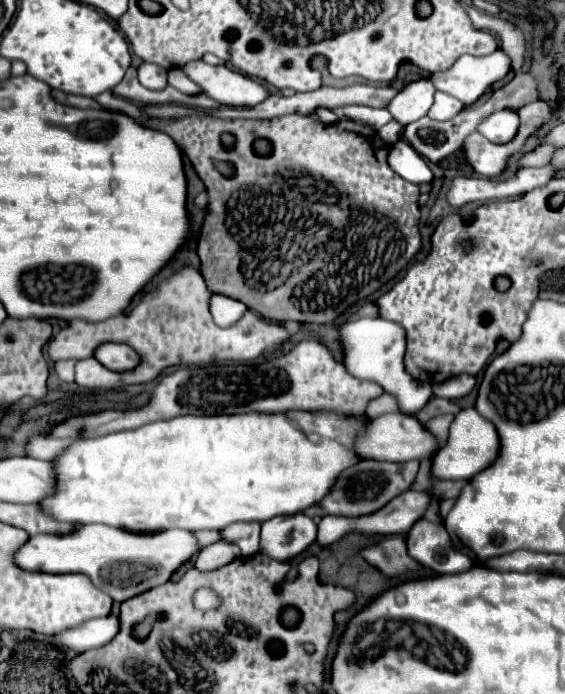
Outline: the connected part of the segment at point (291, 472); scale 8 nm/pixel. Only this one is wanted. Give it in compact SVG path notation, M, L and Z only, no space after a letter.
M290 411L290 413L246 413L246 415L214 415L214 417L196 417L196 415L184 415L174 417L168 421L156 421L148 423L134 431L120 431L110 433L104 437L90 437L72 441L68 449L60 457L56 457L56 493L52 497L46 497L40 503L40 509L48 513L48 517L56 521L68 521L76 527L88 525L88 523L102 523L118 529L128 529L134 533L152 533L152 531L164 531L164 529L186 529L186 531L200 531L200 529L224 529L230 523L236 521L266 521L276 515L292 515L298 513L310 505L316 505L332 487L340 471L348 469L350 465L358 463L356 455L350 451L352 441L356 439L358 431L364 427L366 419L360 415L338 415L338 413L302 413L302 411Z

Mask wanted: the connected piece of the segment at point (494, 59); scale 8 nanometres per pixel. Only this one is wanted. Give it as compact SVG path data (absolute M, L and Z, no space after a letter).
M502 49L484 57L462 55L452 69L434 73L432 83L436 89L472 105L492 83L500 81L510 71L510 59Z

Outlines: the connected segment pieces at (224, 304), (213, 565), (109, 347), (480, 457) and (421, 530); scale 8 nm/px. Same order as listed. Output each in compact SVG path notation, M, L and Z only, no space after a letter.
M212 295L210 297L210 313L214 317L214 323L220 327L234 325L236 321L240 321L244 317L246 311L248 311L246 305L236 301L236 299L230 299L224 295Z
M216 541L198 553L194 567L206 573L208 569L220 569L220 565L228 565L228 561L234 561L236 557L240 557L238 545L228 541Z
M102 343L94 351L96 361L100 361L104 367L112 371L130 371L138 365L138 355L132 347L122 343Z
M462 409L450 425L448 443L434 455L430 477L434 481L460 481L472 479L476 473L486 469L498 455L498 433L490 421L486 421L476 409Z
M416 521L406 543L410 557L436 573L462 573L474 565L468 555L452 547L450 535L442 523Z

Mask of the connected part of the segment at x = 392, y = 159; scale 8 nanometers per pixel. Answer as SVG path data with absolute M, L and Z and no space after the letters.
M396 141L396 145L390 147L388 165L394 173L398 173L402 179L410 183L430 183L432 181L432 171L424 163L424 159L416 155L416 151L404 141Z

